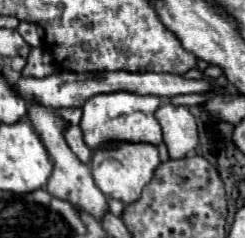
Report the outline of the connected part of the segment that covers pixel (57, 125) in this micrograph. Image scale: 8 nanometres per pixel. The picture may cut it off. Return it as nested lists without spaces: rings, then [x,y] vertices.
[[[31,99],[29,101],[29,109],[27,109],[27,121],[31,123],[31,127],[35,129],[35,133],[41,137],[45,149],[47,149],[47,155],[53,163],[53,171],[51,171],[51,177],[45,185],[47,193],[51,193],[53,197],[59,197],[67,203],[71,203],[73,207],[81,209],[81,211],[87,211],[91,213],[93,217],[101,219],[103,213],[107,211],[107,199],[105,195],[99,191],[99,187],[95,187],[93,183],[93,177],[91,177],[91,169],[89,165],[83,165],[75,153],[71,153],[67,141],[65,141],[65,131],[73,125],[79,125],[79,119],[81,119],[81,109],[53,109],[53,107],[45,107],[41,105],[39,101]]]

